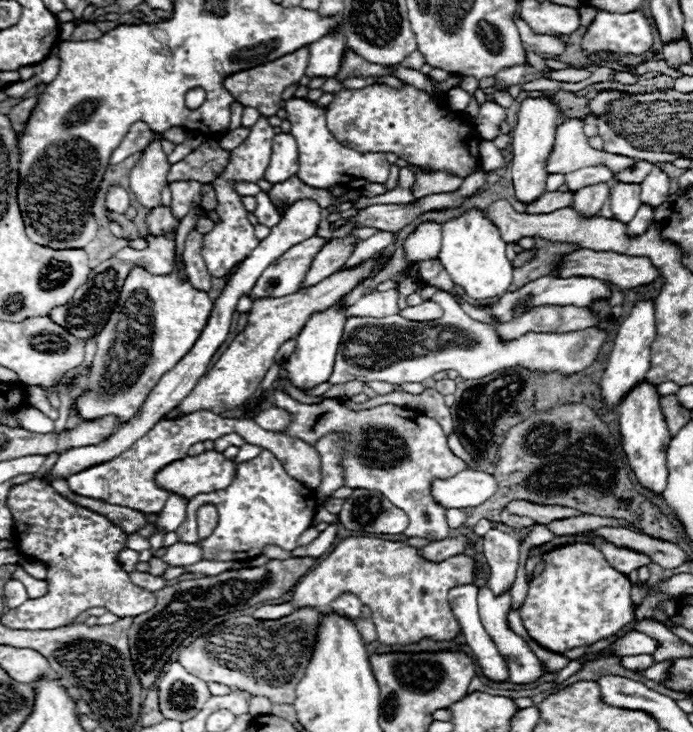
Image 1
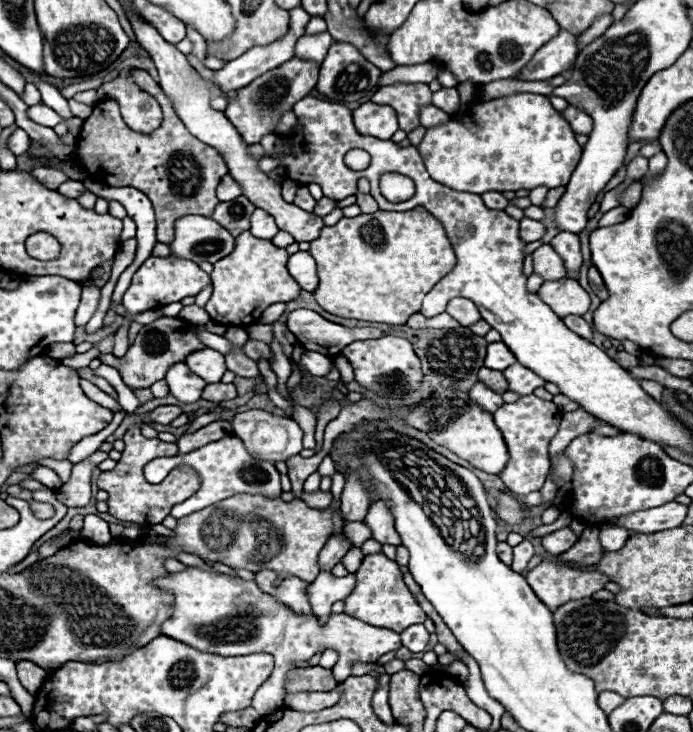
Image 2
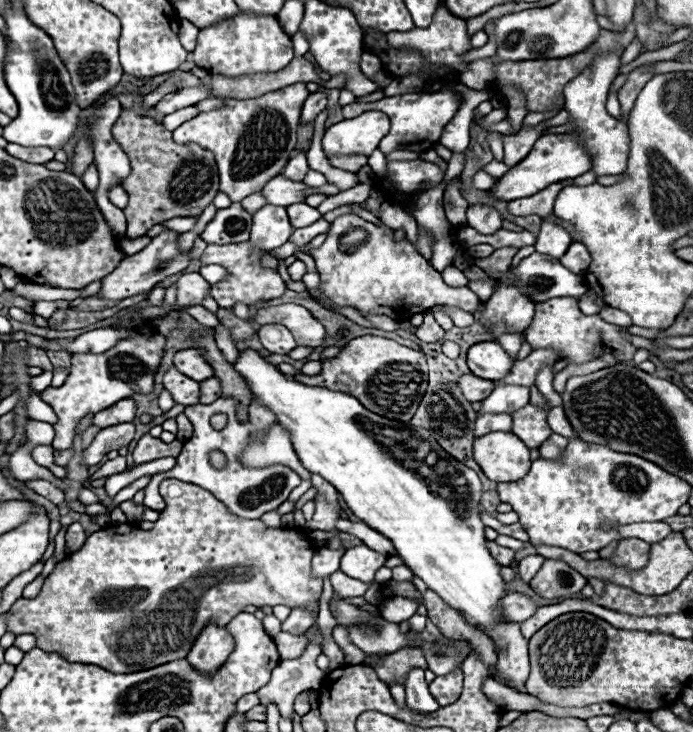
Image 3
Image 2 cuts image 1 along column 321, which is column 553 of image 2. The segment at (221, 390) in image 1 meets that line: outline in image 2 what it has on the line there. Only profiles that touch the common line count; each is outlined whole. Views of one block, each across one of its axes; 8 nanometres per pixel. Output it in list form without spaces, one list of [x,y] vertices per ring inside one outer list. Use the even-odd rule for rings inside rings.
[[[562,278],[562,282],[544,282],[538,290],[538,296],[560,316],[566,318],[570,314],[584,316],[590,308],[590,296],[576,280]]]

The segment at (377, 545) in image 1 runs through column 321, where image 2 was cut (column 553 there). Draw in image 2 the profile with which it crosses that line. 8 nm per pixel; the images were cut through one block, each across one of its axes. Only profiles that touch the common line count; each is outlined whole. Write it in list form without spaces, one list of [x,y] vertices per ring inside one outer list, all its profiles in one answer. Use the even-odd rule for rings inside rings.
[[[542,560],[534,570],[530,570],[526,580],[534,594],[550,610],[556,610],[570,600],[588,598],[594,592],[602,590],[608,582],[608,578],[604,574],[598,574],[598,570],[566,566],[548,560]]]

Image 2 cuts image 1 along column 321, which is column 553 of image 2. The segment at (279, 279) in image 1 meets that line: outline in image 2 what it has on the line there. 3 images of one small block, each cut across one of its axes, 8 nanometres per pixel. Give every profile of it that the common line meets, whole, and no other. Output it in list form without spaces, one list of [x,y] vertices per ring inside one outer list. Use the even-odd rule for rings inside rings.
[[[560,232],[550,240],[550,246],[558,252],[558,256],[564,260],[564,268],[568,272],[578,272],[582,266],[582,252],[580,252],[580,240],[578,236],[570,232]]]

